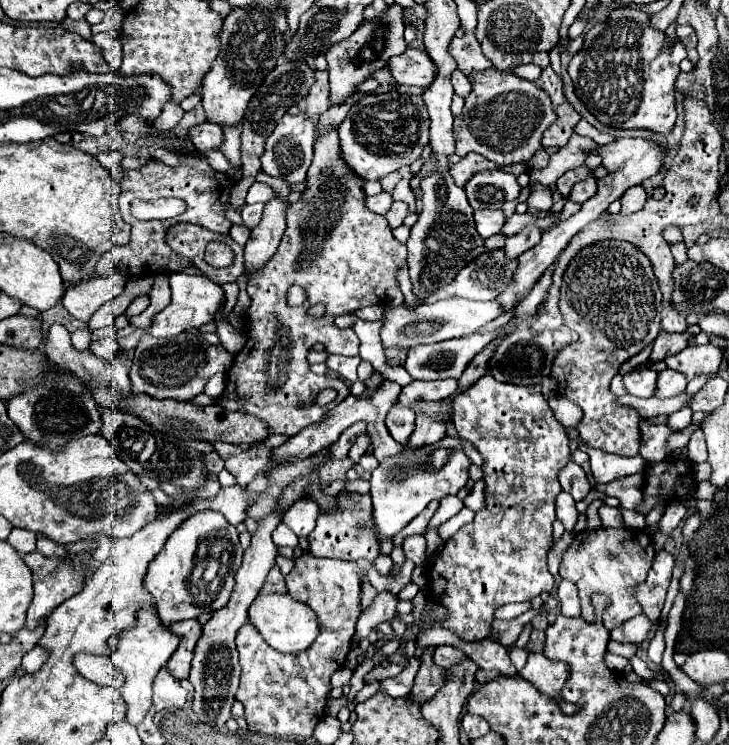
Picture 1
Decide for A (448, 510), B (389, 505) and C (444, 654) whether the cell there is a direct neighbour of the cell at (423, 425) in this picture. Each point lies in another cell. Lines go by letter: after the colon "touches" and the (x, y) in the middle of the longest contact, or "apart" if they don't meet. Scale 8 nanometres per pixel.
A: apart
B: touches (427, 444)
C: apart

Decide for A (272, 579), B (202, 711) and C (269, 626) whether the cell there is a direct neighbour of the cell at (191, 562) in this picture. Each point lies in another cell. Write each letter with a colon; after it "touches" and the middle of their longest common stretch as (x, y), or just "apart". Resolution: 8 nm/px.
A: apart
B: touches (234, 585)
C: apart

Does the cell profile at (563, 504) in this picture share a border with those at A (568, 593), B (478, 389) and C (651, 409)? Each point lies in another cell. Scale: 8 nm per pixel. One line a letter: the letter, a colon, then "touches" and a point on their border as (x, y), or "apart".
A: apart
B: touches (555, 504)
C: apart

